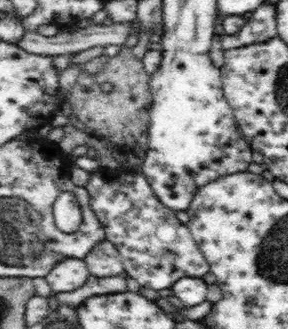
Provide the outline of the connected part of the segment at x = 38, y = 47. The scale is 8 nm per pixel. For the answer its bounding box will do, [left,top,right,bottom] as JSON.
[16,22,131,57]

